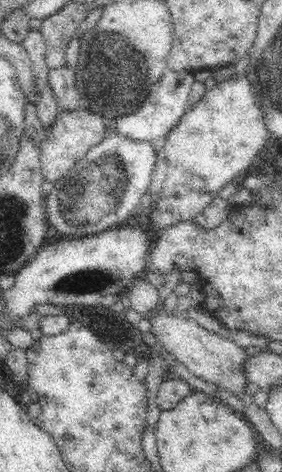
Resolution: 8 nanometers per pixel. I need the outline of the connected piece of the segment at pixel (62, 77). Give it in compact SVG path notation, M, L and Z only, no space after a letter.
M63 66L50 70L48 86L56 97L59 113L77 109L80 97L76 86L75 72L71 67Z

